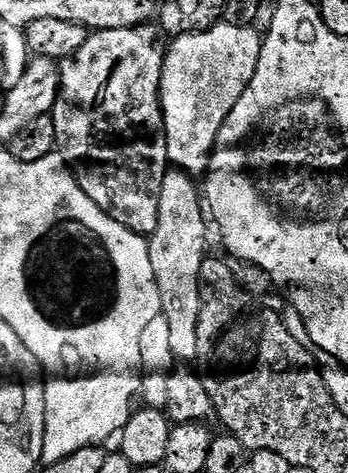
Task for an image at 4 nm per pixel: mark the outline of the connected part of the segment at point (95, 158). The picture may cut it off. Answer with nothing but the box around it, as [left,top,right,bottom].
[61,24,169,236]

